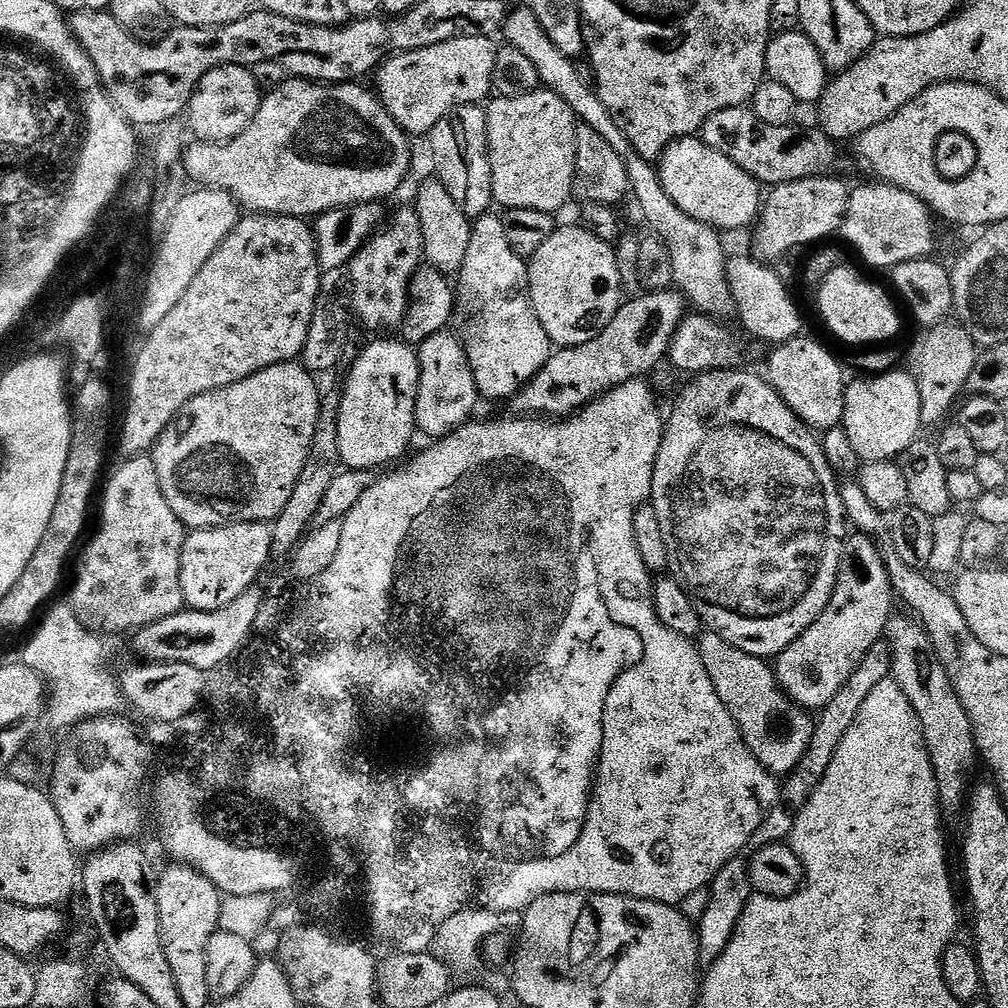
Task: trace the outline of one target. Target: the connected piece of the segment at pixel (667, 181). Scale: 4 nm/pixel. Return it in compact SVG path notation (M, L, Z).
M683 136L681 140L665 148L658 161L658 173L660 184L666 194L677 204L690 218L698 218L698 222L708 224L711 228L725 230L724 228L744 228L753 223L759 217L762 207L762 185L754 179L746 170L742 170L730 158L718 154L718 150L710 150L703 139L696 136Z

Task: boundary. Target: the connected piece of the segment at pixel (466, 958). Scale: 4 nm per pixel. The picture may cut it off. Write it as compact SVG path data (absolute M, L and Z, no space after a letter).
M467 908L454 918L446 918L442 926L438 926L438 934L434 934L431 953L452 971L453 977L461 985L469 984L490 990L501 998L507 997L512 992L512 982L507 975L504 976L499 967L489 966L484 955L484 941L495 932L519 929L524 922L524 912L495 912L485 908Z

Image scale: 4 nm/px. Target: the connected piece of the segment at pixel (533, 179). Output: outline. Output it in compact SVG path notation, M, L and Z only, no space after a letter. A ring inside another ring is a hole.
M537 90L521 96L496 96L487 105L486 111L493 201L497 205L501 204L501 209L504 210L521 208L559 213L559 208L567 200L573 199L572 183L575 180L575 130L578 119L570 106L557 94L547 90Z

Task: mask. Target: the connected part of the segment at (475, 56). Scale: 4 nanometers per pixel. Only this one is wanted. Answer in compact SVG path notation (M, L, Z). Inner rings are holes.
M487 36L450 38L450 42L438 42L438 46L426 46L422 50L387 57L375 77L380 87L380 103L409 137L427 137L447 112L489 99L493 91L492 75L497 50L497 45L492 43Z

